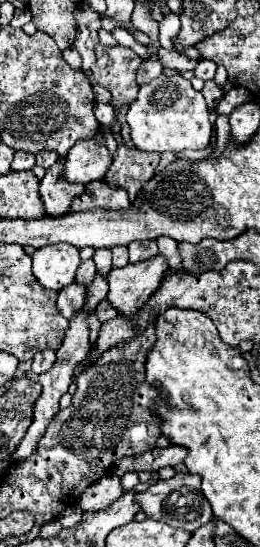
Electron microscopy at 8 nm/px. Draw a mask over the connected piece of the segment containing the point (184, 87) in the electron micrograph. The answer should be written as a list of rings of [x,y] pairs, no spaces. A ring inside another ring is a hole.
[[[158,76],[150,84],[144,84],[136,100],[128,108],[126,116],[132,140],[138,150],[144,152],[180,152],[200,150],[210,144],[212,124],[208,120],[208,106],[202,92],[196,92],[182,76]]]

